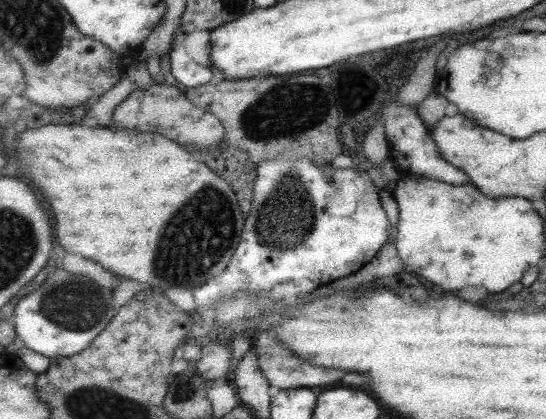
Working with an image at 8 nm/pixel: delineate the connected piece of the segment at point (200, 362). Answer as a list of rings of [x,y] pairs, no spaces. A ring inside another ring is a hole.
[[[217,336],[215,341],[202,347],[200,359],[194,360],[194,374],[208,382],[222,381],[230,368],[230,353],[231,348],[219,343]]]

